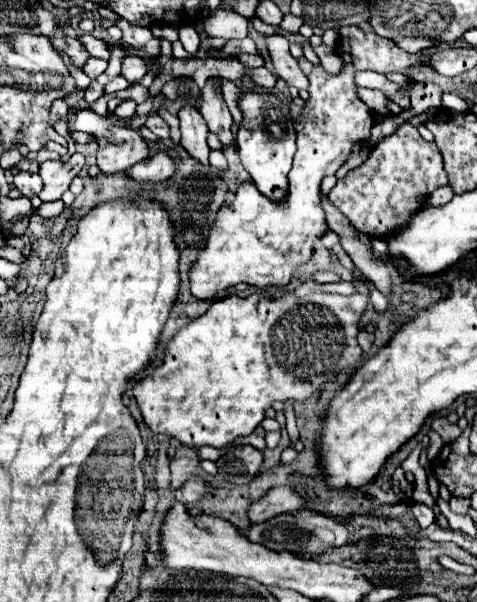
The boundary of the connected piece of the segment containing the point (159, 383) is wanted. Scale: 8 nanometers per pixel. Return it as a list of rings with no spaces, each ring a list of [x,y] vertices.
[[[354,282],[357,294],[339,296],[323,294],[319,304],[297,304],[293,296],[269,300],[259,296],[237,298],[225,296],[211,304],[211,308],[181,328],[167,344],[163,364],[151,376],[141,378],[133,386],[133,396],[143,414],[145,424],[153,434],[167,434],[177,438],[183,446],[199,450],[201,446],[223,448],[237,436],[249,436],[265,418],[265,410],[277,400],[307,400],[321,384],[333,380],[341,370],[353,368],[361,362],[361,346],[357,344],[359,318],[370,302],[370,289]]]

